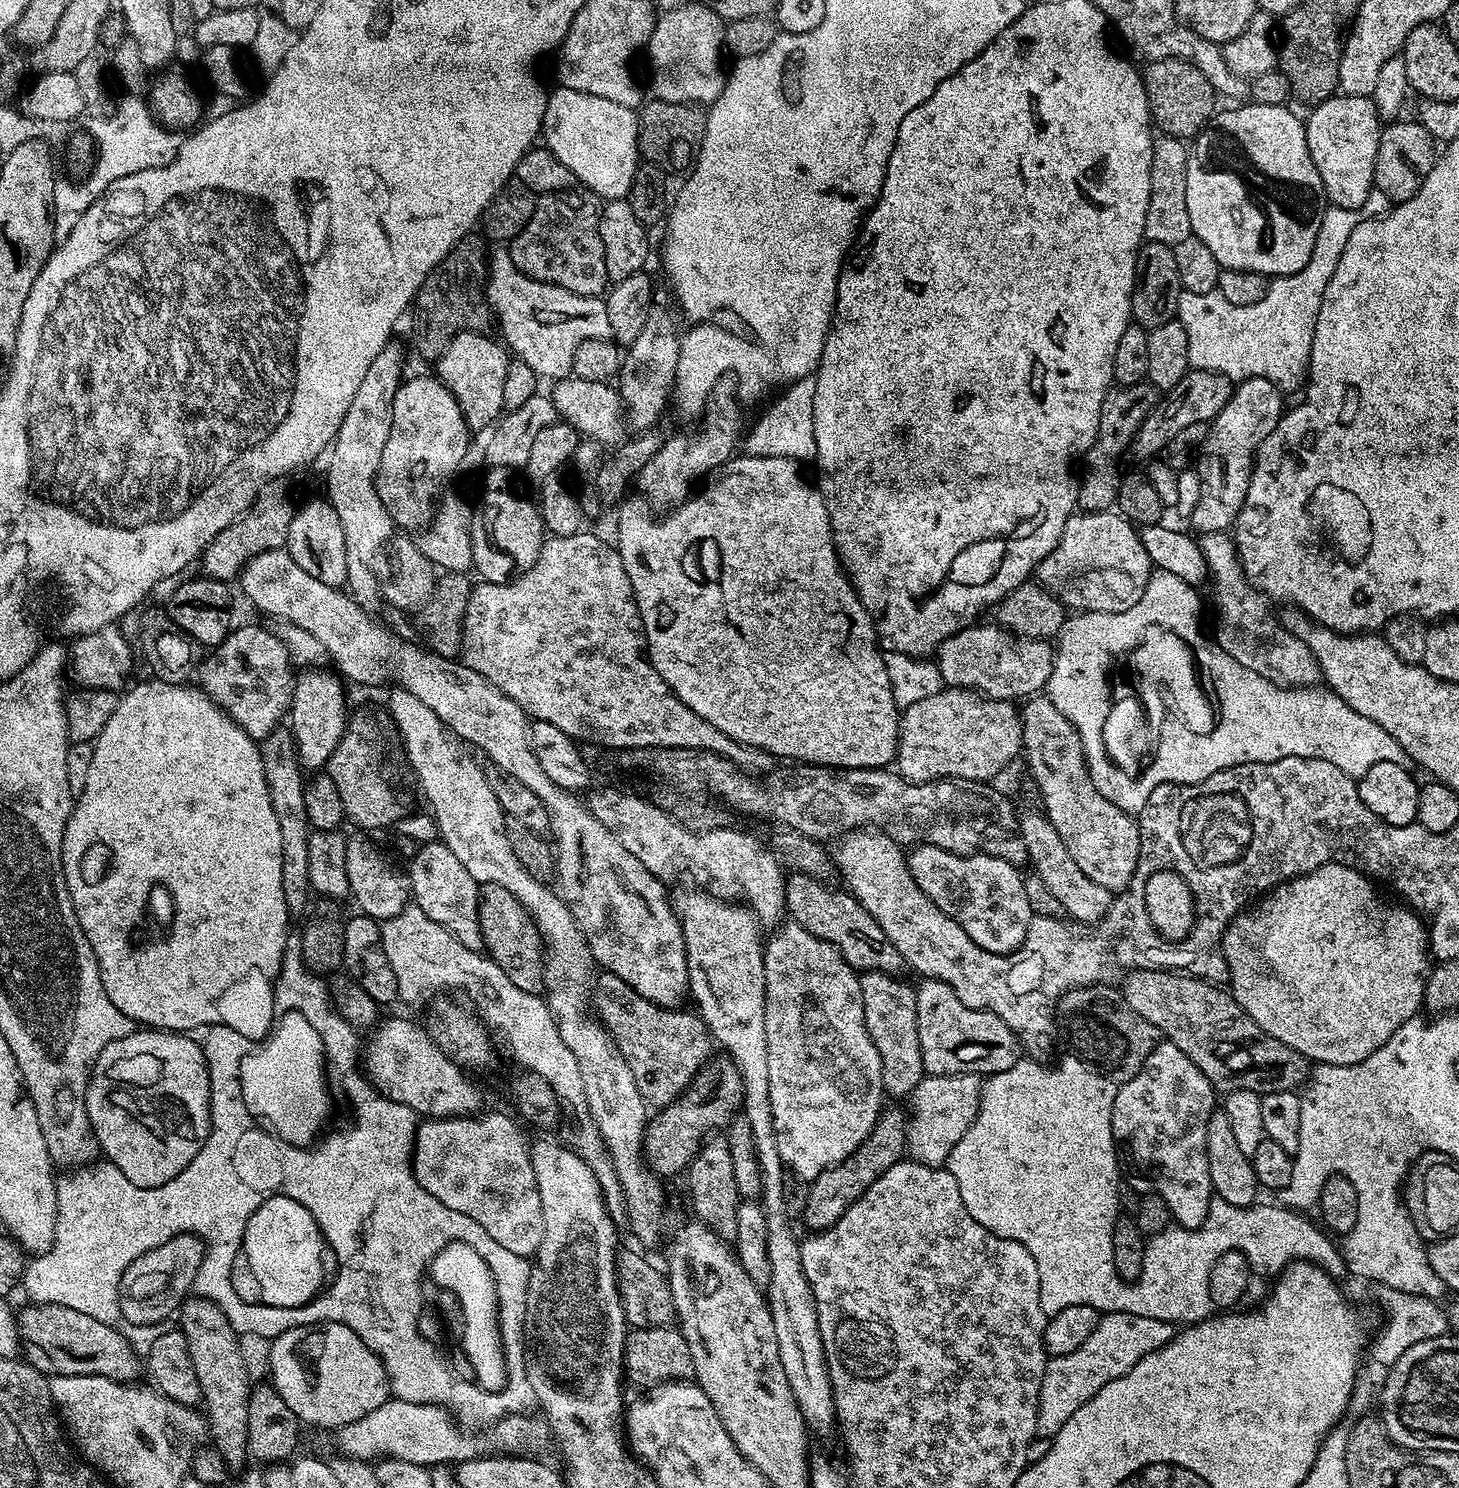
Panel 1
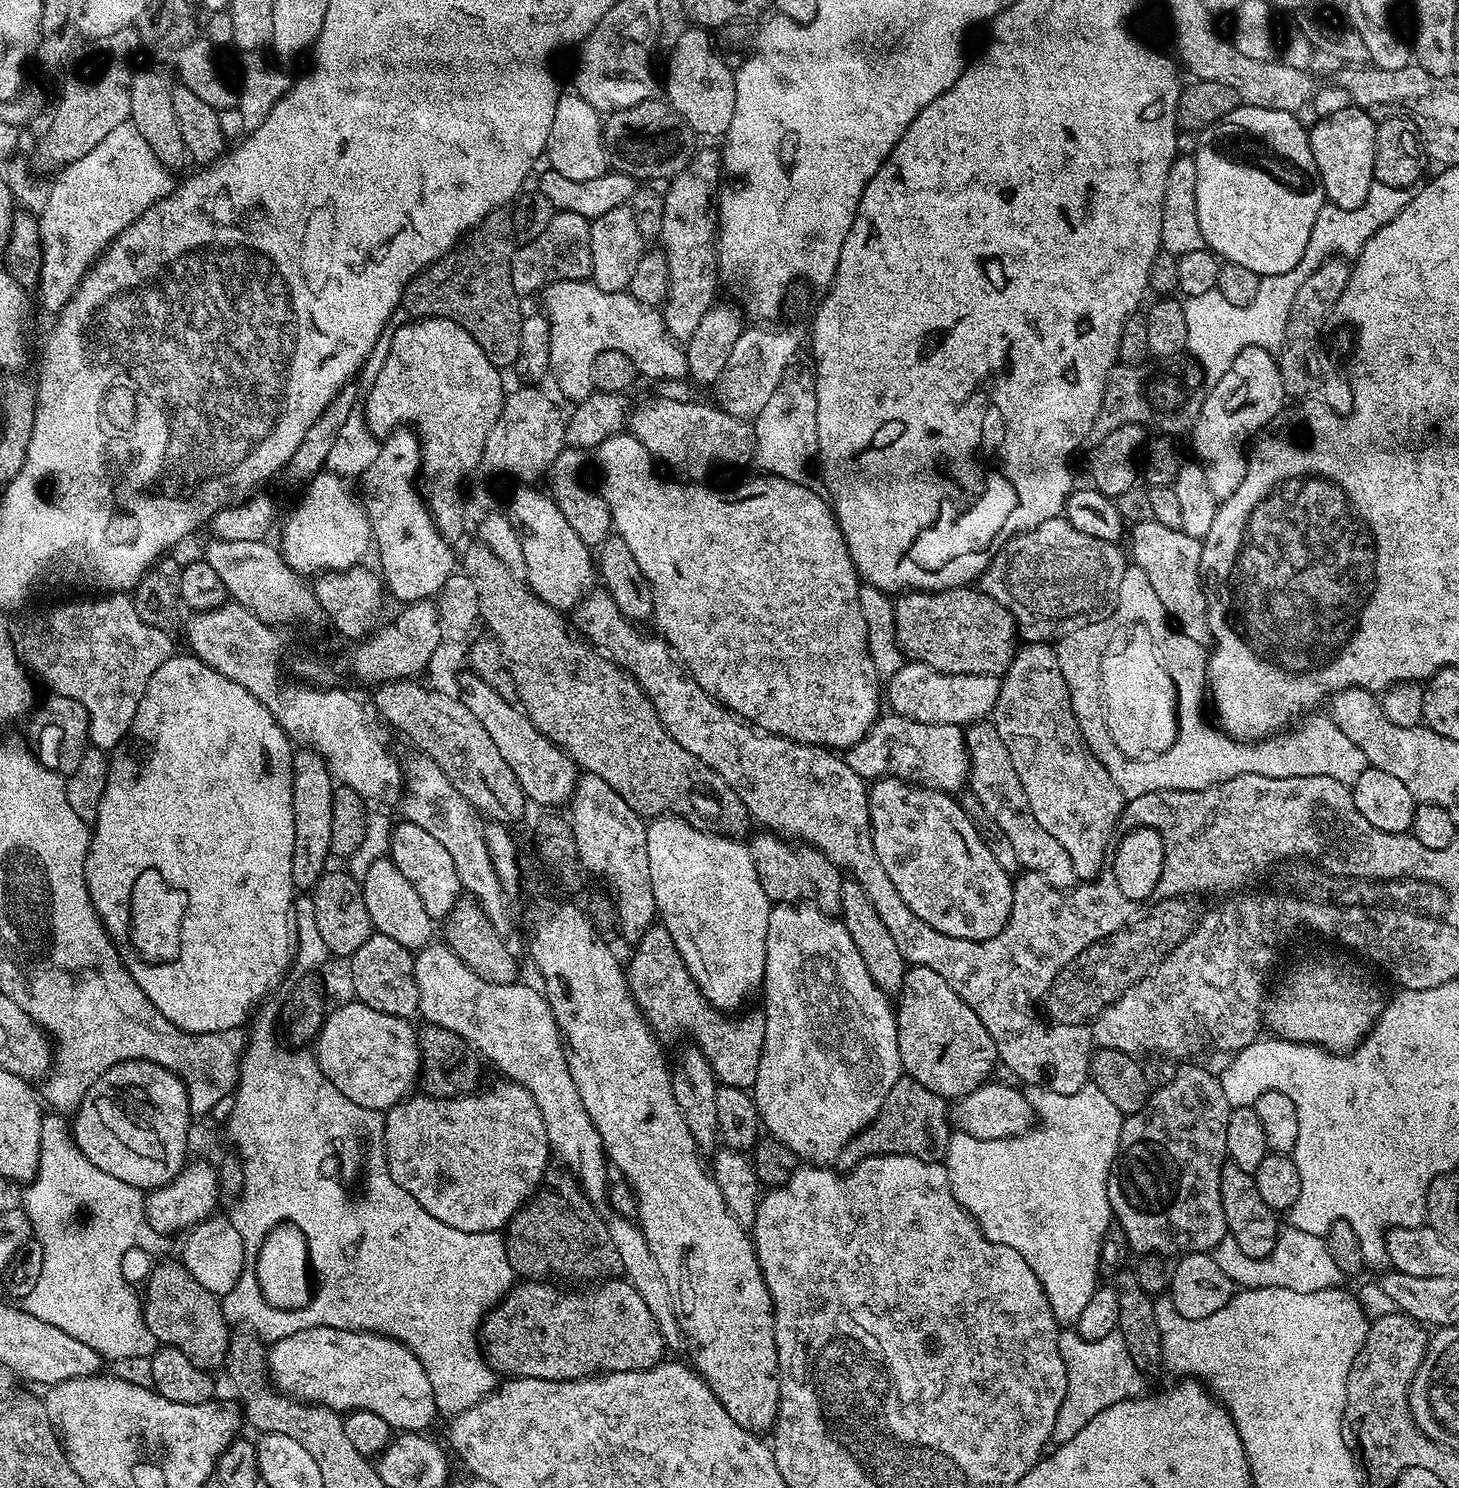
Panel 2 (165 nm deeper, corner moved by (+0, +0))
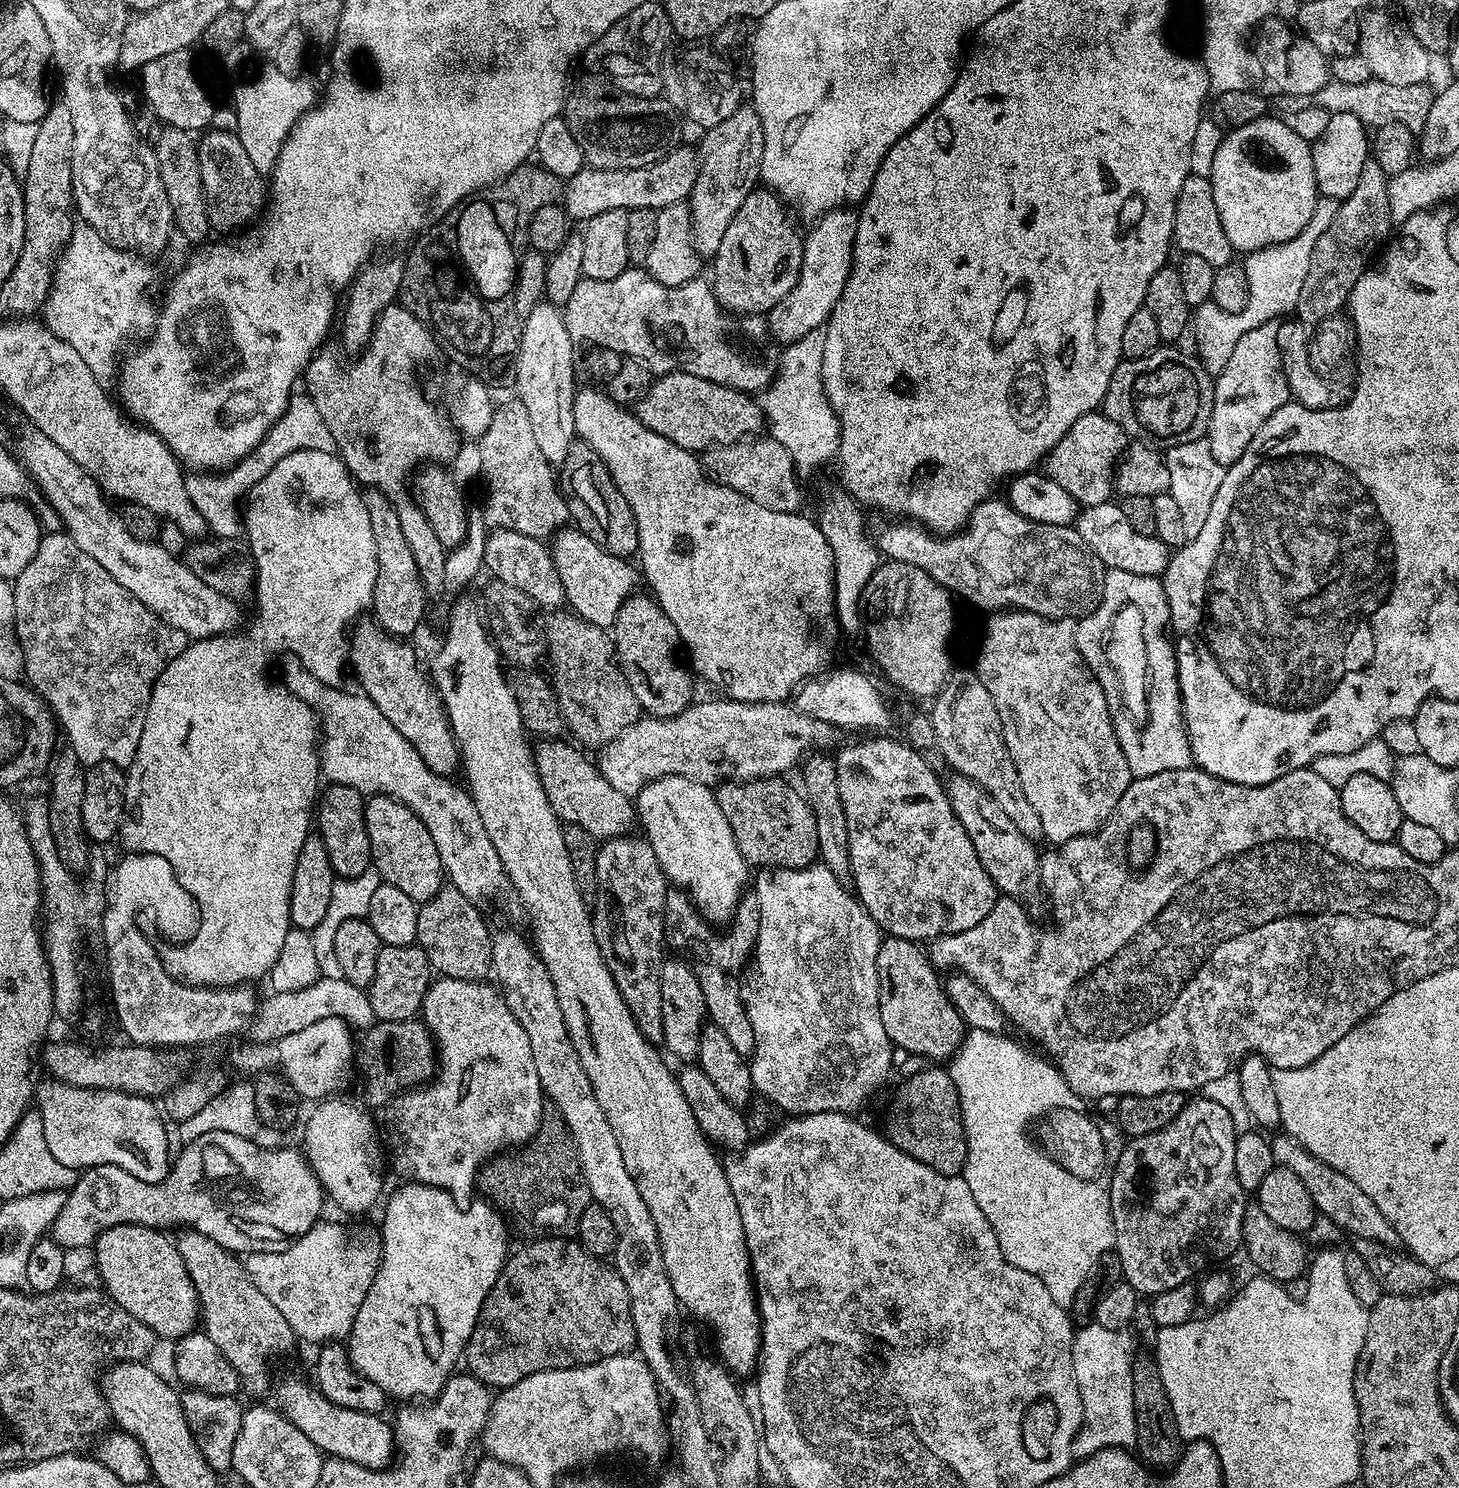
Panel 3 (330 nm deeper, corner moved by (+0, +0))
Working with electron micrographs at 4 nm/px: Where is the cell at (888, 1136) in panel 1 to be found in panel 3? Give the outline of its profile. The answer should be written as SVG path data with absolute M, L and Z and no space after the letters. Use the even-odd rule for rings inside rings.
M924 1066L921 1072L908 1076L896 1092L896 1105L882 1127L883 1135L910 1158L938 1170L938 1174L958 1176L963 1173L968 1139L964 1133L960 1095L947 1067Z

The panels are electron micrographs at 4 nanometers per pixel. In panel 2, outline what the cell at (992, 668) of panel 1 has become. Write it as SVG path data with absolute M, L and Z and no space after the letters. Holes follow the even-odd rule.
M905 662L886 680L886 704L897 716L927 724L967 726L983 721L998 702L1001 677L986 674L946 674L925 664Z

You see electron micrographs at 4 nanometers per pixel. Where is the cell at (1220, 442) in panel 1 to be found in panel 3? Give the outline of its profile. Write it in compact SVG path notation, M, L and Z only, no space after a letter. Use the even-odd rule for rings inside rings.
M1245 338L1238 342L1238 346L1229 348L1226 370L1222 370L1214 380L1214 410L1206 439L1210 450L1214 450L1214 458L1225 466L1242 458L1262 422L1266 422L1274 410L1285 407L1289 403L1287 400L1290 400L1280 346L1272 338L1256 339Z

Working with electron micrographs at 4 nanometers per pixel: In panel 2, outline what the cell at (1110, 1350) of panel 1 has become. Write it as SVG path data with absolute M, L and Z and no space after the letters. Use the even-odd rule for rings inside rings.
M1074 1330L1061 1331L1058 1338L1058 1350L1062 1354L1062 1362L1066 1362L1066 1398L1058 1410L1058 1418L1054 1422L1051 1443L1065 1444L1094 1418L1094 1414L1102 1414L1106 1406L1114 1406L1123 1400L1135 1400L1145 1391L1145 1373L1138 1370L1130 1350L1126 1350L1126 1342L1119 1331L1106 1334L1106 1338L1083 1340Z

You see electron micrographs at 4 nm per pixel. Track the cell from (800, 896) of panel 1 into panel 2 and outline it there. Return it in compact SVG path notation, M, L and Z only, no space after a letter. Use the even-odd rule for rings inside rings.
M760 830L754 836L750 840L754 866L758 870L758 882L762 882L762 890L766 890L769 900L776 904L807 902L819 912L839 913L845 877L841 869L826 858L826 854L809 848L803 842L795 844L767 830Z

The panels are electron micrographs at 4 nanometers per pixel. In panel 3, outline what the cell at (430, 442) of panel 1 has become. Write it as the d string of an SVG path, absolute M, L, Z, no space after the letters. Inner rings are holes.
M368 494L364 496L364 505L370 514L370 530L374 533L374 550L376 551L376 561L378 562L378 574L376 575L376 589L372 595L371 611L374 619L379 624L380 629L388 632L389 635L397 638L412 638L416 632L416 627L420 624L420 619L424 616L424 607L430 603L430 597L424 591L422 578L418 574L418 565L414 560L414 554L410 552L410 545L406 542L405 535L402 534L402 526L398 522L398 514L394 506L385 496L379 494Z

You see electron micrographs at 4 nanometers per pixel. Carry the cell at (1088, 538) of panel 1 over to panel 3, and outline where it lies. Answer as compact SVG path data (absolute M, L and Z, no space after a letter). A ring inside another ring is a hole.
M1003 499L983 500L972 511L965 528L937 536L915 521L897 520L886 525L876 537L877 549L887 558L918 566L943 588L988 610L1033 612L1051 620L1071 620L1091 612L1100 600L1102 565L1084 544L1075 527L1067 524L1043 524L1018 514Z

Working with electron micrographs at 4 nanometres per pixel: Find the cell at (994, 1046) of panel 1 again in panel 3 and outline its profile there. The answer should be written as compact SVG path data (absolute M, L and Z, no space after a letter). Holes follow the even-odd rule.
M888 936L881 939L878 950L878 982L880 983L880 1013L882 1026L897 1049L909 1052L912 1056L925 1056L928 1062L948 1062L960 1050L964 1040L966 1025L958 1010L950 1002L942 980L939 980L938 969L928 958L928 953L915 940Z

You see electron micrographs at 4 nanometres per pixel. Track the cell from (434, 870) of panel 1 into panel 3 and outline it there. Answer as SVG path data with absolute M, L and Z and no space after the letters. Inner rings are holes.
M372 794L364 805L364 817L366 834L370 834L372 867L380 873L381 881L398 886L398 890L417 902L434 898L446 883L446 877L442 858L438 858L438 846L434 846L434 838L430 838L430 830L422 826L418 814L392 796Z

